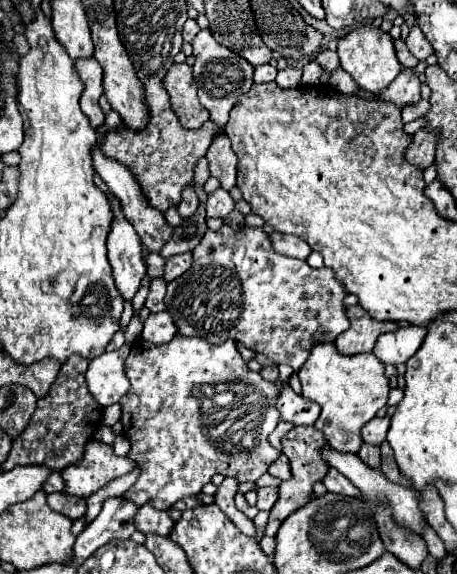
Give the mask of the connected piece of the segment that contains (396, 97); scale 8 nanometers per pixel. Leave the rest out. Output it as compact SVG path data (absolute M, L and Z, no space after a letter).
M403 69L403 71L397 75L397 79L395 79L385 91L381 91L379 99L391 101L391 103L395 103L397 107L403 107L403 105L407 105L407 103L415 103L415 101L421 99L421 95L419 95L419 85L421 85L421 83L419 83L417 73L415 73L413 69Z

